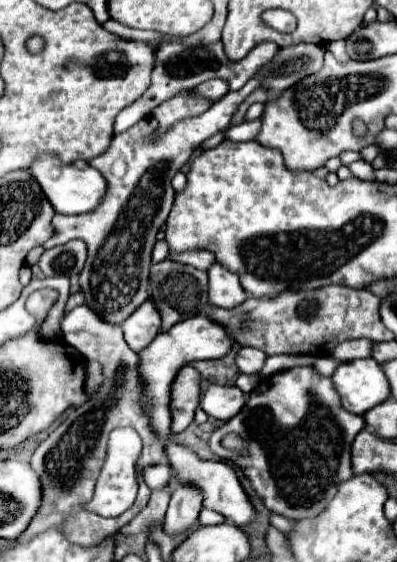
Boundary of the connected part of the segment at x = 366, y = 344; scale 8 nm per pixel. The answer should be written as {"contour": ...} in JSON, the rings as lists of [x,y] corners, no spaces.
{"contour":[[[353,339],[353,341],[345,341],[345,343],[337,345],[331,355],[341,359],[341,361],[355,361],[355,359],[371,357],[371,351],[373,351],[373,341]]]}

